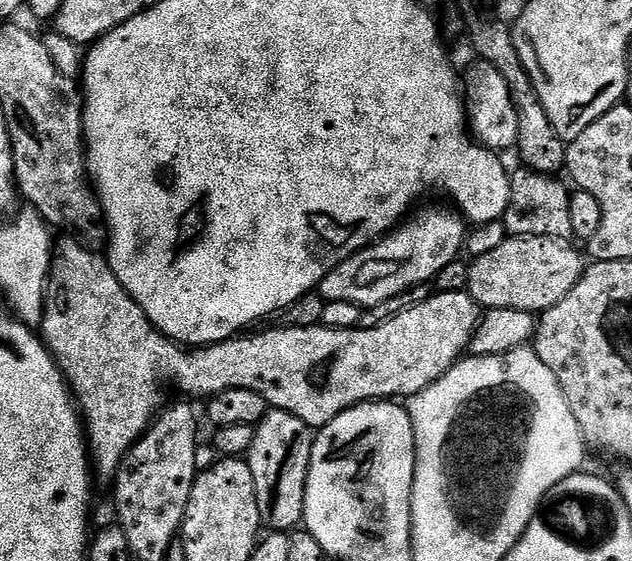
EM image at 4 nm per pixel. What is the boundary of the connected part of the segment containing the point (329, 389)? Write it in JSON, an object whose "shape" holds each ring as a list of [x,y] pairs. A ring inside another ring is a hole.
{"shape":[[[63,236],[60,242],[58,239],[54,243],[53,253],[51,255],[51,273],[47,276],[47,292],[43,300],[41,337],[43,339],[43,345],[47,347],[47,351],[50,352],[55,363],[58,364],[59,371],[67,379],[67,384],[72,395],[77,399],[77,406],[81,411],[81,421],[89,447],[89,454],[93,459],[94,477],[98,481],[100,478],[101,481],[107,482],[107,484],[114,483],[115,475],[119,473],[119,465],[123,463],[123,457],[131,451],[135,441],[146,432],[147,427],[151,425],[153,419],[156,417],[157,411],[164,405],[163,386],[172,386],[173,389],[180,390],[183,394],[192,394],[195,398],[204,397],[203,399],[213,394],[225,392],[229,388],[249,388],[253,392],[260,394],[266,400],[268,407],[289,412],[293,416],[297,416],[297,420],[301,420],[306,426],[322,428],[328,426],[337,416],[341,416],[341,412],[345,412],[354,406],[359,406],[362,402],[410,400],[416,394],[420,394],[425,388],[432,386],[438,378],[445,376],[445,372],[449,372],[451,367],[468,353],[471,338],[475,335],[475,330],[479,326],[479,319],[481,317],[481,308],[471,299],[470,294],[466,292],[445,292],[444,294],[435,292],[432,293],[429,300],[425,300],[421,304],[417,304],[413,308],[409,308],[405,312],[393,316],[385,324],[381,324],[377,328],[369,328],[368,330],[358,328],[354,330],[330,330],[322,324],[310,326],[309,328],[293,328],[289,326],[286,328],[267,330],[264,334],[253,335],[252,338],[236,336],[228,338],[225,342],[214,342],[211,346],[187,349],[180,345],[180,343],[171,341],[164,334],[160,334],[152,322],[147,319],[145,312],[141,312],[138,304],[127,295],[125,288],[121,288],[117,276],[113,276],[111,266],[108,264],[106,257],[102,253],[94,254],[93,251],[86,250],[82,244],[84,245],[75,236]]]}

